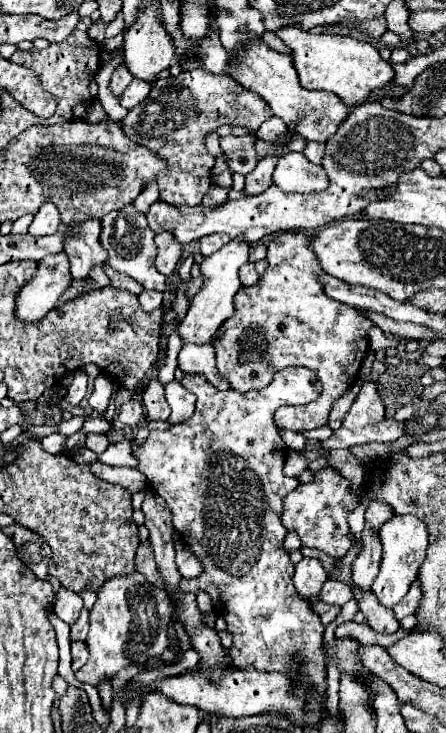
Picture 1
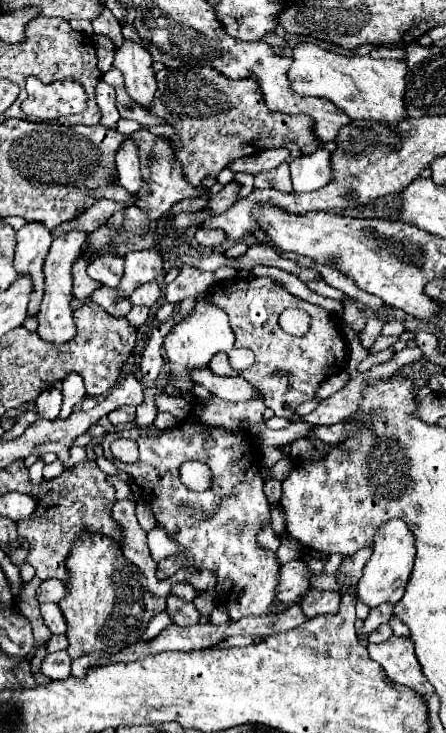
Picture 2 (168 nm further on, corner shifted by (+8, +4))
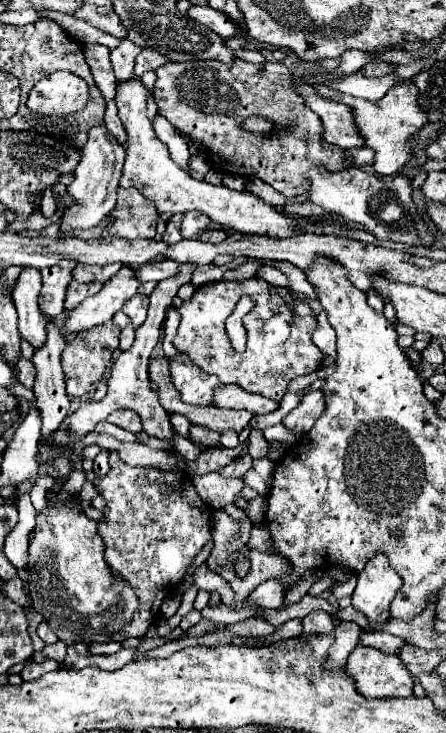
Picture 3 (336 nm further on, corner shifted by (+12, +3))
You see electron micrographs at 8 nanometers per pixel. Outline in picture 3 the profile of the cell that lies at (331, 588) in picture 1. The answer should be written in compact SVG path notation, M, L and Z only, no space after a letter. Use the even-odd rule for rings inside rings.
M326 610L310 612L308 616L302 618L302 626L304 626L302 634L324 634L324 632L332 632L334 630L332 616Z

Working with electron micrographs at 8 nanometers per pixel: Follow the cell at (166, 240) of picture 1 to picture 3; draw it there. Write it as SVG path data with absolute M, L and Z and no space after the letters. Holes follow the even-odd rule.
M124 264L120 272L112 276L96 296L84 300L68 314L64 324L66 332L82 332L108 322L124 306L124 302L138 292L140 284L142 282L136 278L136 270Z

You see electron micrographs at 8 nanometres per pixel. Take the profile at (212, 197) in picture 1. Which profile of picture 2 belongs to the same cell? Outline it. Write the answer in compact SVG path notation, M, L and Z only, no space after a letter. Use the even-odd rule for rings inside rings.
M200 197L200 199L190 199L190 201L182 201L180 205L172 207L172 213L198 213L206 207L208 197Z

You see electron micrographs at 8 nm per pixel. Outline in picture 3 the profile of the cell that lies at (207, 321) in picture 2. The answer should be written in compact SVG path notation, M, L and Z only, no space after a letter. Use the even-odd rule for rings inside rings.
M178 352L178 356L168 358L172 384L180 392L182 402L186 404L212 404L212 392L220 386L216 376L206 374L200 366L196 366L186 352Z

